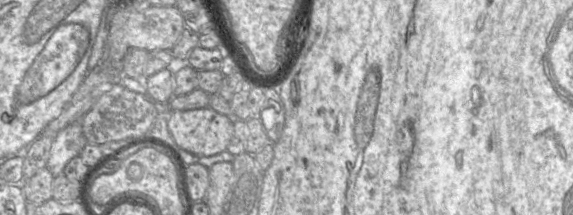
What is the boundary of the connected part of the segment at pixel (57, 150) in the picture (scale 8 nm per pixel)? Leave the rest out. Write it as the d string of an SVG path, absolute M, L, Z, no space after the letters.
M81 121L68 125L54 138L46 168L54 176L63 174L67 163L79 156L87 143Z

